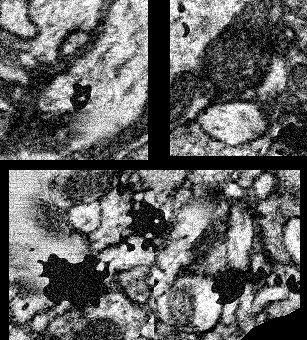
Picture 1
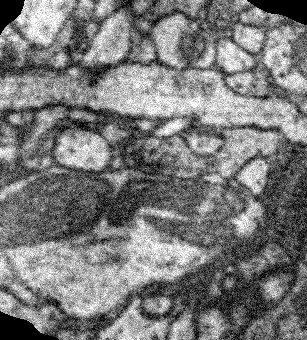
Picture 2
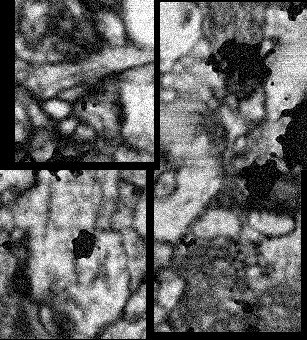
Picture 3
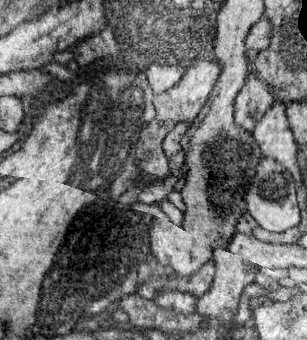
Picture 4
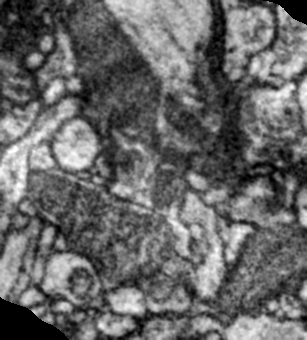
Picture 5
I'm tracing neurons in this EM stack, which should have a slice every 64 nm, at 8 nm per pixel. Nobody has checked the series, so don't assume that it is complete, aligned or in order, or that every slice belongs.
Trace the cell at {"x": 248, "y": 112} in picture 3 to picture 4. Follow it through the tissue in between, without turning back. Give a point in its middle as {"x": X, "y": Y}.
{"x": 199, "y": 286}

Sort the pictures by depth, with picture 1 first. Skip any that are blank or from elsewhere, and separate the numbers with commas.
1, 2, 4, 5, 3

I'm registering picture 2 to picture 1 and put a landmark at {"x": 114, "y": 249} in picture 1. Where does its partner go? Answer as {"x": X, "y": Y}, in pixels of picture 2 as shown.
{"x": 256, "y": 120}

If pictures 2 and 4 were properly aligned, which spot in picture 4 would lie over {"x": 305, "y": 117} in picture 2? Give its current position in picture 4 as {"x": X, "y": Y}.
{"x": 238, "y": 45}

